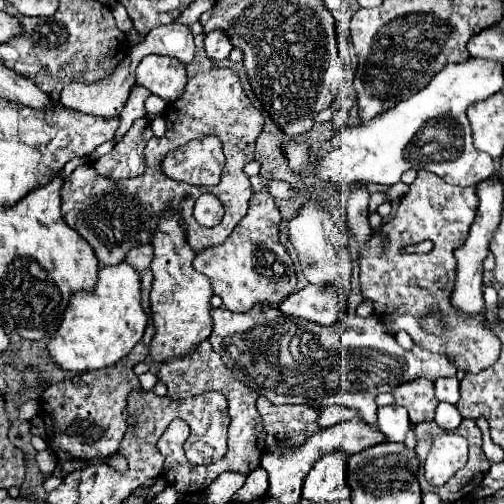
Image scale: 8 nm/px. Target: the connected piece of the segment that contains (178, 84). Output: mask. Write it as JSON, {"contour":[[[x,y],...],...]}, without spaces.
{"contour":[[[146,55],[136,69],[136,83],[166,103],[176,101],[186,87],[186,65],[172,57]]]}

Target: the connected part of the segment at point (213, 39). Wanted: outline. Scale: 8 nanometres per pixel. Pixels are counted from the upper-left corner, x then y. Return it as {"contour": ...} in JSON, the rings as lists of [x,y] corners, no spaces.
{"contour":[[[216,31],[216,33],[206,35],[206,39],[204,39],[204,51],[206,51],[208,59],[212,59],[212,61],[224,61],[230,55],[232,45],[230,45],[228,37],[224,37],[224,33]]]}

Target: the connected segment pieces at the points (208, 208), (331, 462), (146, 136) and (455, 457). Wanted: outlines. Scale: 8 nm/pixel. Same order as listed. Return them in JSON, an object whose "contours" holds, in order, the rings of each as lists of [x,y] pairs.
{"contours":[[[[211,193],[202,194],[196,201],[193,216],[205,227],[214,227],[221,221],[219,199]]],[[[346,453],[324,455],[314,463],[302,485],[302,499],[310,503],[336,503],[350,497],[350,489],[344,483]]],[[[136,119],[122,141],[116,143],[114,151],[97,159],[93,165],[99,175],[110,179],[138,177],[146,171],[144,145],[154,137],[150,129],[150,119]]],[[[434,435],[432,447],[424,461],[426,481],[434,487],[444,485],[458,469],[466,465],[468,441],[462,435]]]]}

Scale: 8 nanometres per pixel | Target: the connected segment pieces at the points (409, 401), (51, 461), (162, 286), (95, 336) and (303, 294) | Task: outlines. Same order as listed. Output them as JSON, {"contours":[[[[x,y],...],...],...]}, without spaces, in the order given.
{"contours":[[[[414,379],[408,383],[400,383],[390,389],[394,395],[394,405],[406,407],[412,423],[432,421],[438,399],[434,395],[434,383],[426,379]]],[[[47,449],[36,453],[36,462],[44,476],[52,475],[57,465],[57,457],[52,450]]],[[[164,213],[158,221],[158,231],[152,239],[154,259],[152,273],[154,283],[150,291],[150,309],[154,319],[154,339],[150,345],[150,359],[154,363],[166,363],[176,357],[188,357],[196,351],[196,345],[206,341],[212,333],[212,317],[210,317],[210,297],[212,287],[208,285],[208,277],[200,275],[192,267],[192,259],[196,257],[192,247],[184,241],[184,229],[180,229],[180,217],[176,213]]],[[[126,261],[120,265],[102,265],[92,293],[74,293],[48,351],[62,369],[84,373],[114,365],[142,339],[148,327],[148,313],[142,307],[140,273]]],[[[312,285],[292,293],[292,297],[280,303],[278,309],[284,315],[308,319],[322,327],[336,321],[336,297],[332,297],[332,293],[320,293],[320,289],[312,289]]]]}

